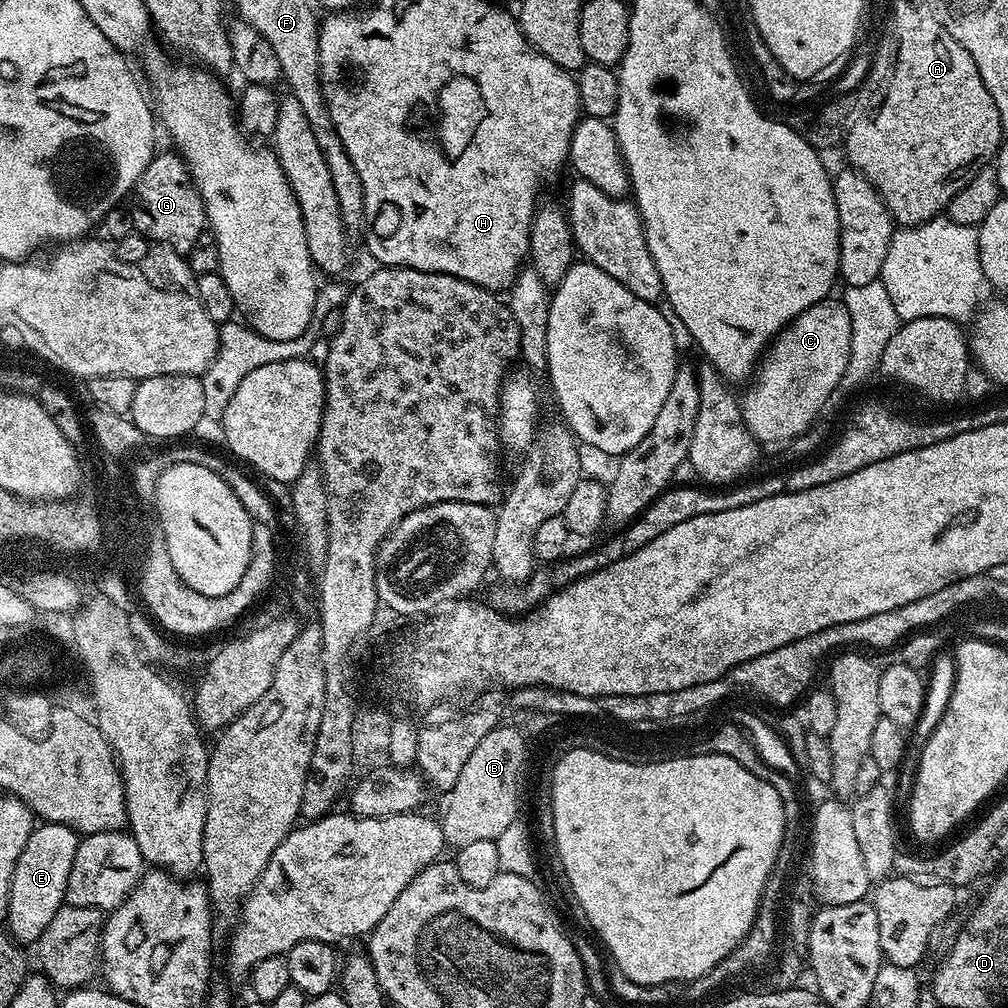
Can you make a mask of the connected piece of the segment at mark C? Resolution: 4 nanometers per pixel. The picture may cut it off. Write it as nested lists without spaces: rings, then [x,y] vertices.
[[[835,298],[811,304],[783,328],[765,351],[754,373],[754,379],[747,385],[748,393],[742,396],[744,427],[756,441],[764,446],[767,444],[783,446],[816,423],[824,403],[831,398],[832,391],[840,388],[840,379],[846,374],[846,366],[850,358],[851,333],[850,314],[846,306]]]

